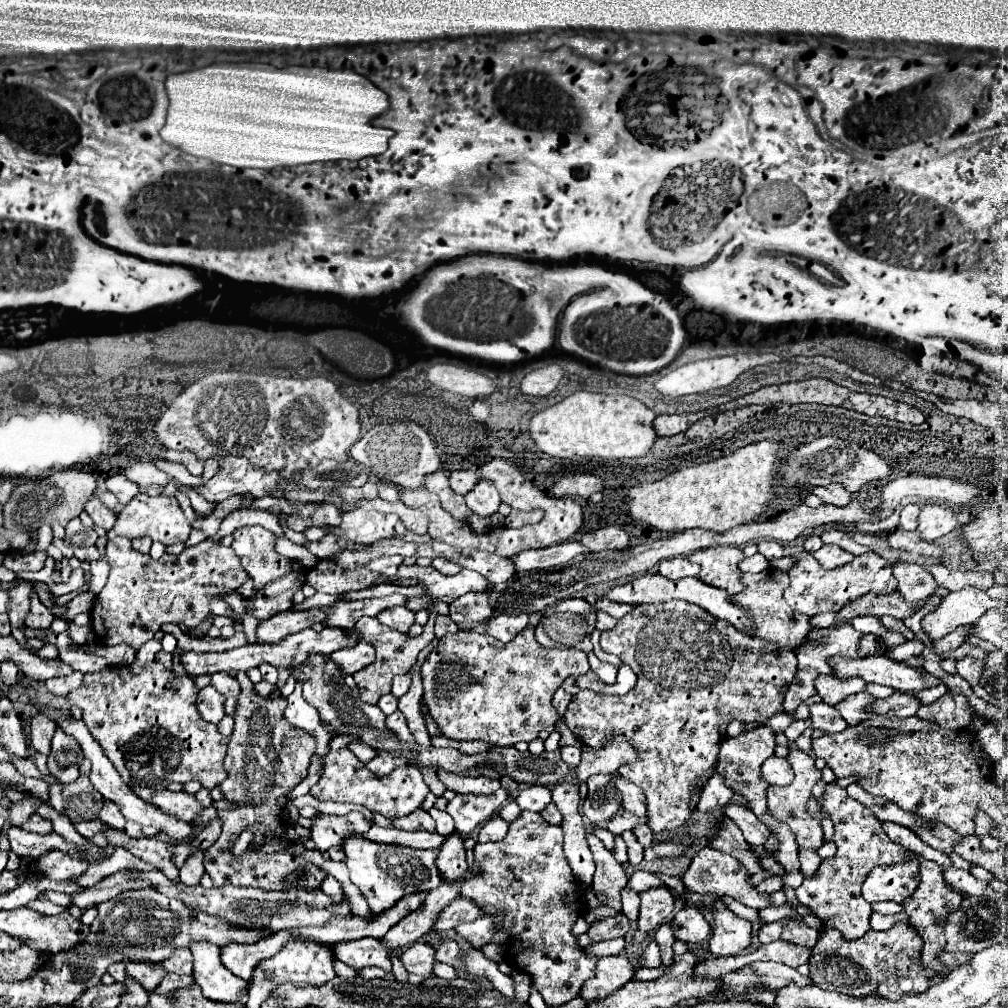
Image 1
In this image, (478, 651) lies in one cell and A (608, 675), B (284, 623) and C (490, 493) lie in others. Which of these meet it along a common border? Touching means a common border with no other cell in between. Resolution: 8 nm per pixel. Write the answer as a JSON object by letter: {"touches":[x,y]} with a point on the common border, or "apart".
{"A":{"touches":[588,662]},"B":"apart","C":"apart"}

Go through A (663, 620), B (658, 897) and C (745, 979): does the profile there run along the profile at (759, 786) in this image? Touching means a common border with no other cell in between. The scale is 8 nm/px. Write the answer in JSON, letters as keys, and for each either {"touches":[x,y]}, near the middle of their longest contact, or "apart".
{"A":{"touches":[719,750]},"B":"apart","C":"apart"}

